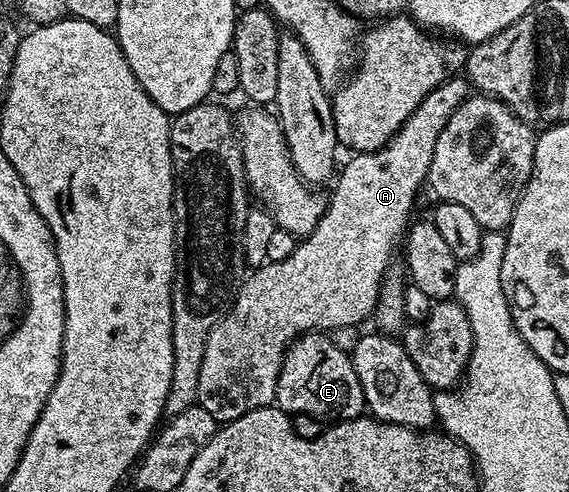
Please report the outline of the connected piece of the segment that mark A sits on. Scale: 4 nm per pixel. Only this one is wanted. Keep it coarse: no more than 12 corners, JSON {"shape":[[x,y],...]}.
{"shape":[[448,78],[353,153],[314,232],[255,267],[207,337],[197,405],[275,401],[301,334],[373,317],[434,144]]}

